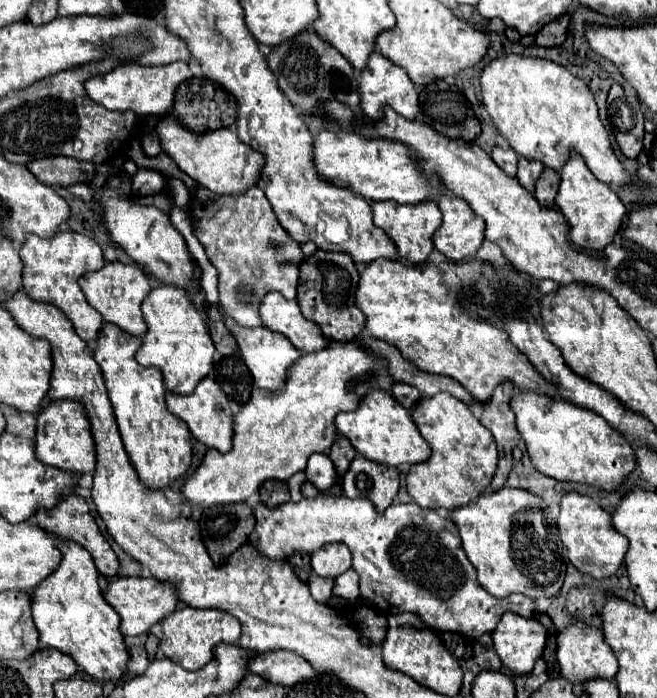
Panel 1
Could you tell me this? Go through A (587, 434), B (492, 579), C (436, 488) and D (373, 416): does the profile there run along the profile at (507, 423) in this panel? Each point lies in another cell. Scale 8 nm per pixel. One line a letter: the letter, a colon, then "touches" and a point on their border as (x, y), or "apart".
A: touches (515, 416)
B: touches (495, 490)
C: touches (495, 448)
D: apart

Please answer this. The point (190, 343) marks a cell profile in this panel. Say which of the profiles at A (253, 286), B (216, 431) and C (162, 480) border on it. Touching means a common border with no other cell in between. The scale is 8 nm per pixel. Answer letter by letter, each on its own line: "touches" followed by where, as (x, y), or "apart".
A: apart
B: touches (192, 391)
C: touches (150, 366)

